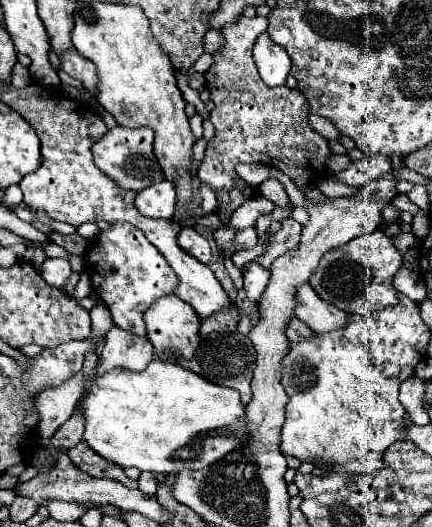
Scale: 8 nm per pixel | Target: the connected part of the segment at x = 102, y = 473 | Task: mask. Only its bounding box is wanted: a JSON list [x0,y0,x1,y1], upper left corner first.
[68,441,138,489]

